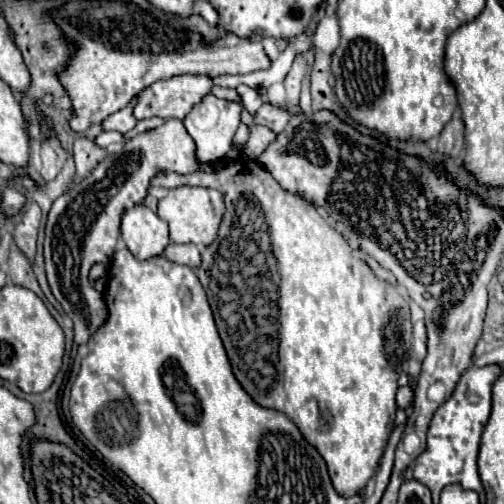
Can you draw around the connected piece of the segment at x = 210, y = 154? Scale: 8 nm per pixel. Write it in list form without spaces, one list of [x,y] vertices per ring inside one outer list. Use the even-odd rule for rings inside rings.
[[[206,95],[200,101],[200,105],[196,105],[184,117],[184,125],[186,125],[188,133],[192,135],[192,139],[196,141],[196,157],[198,157],[200,163],[216,163],[230,149],[238,149],[240,153],[244,153],[244,147],[234,145],[234,133],[240,125],[242,109],[244,109],[242,101],[226,101],[226,99],[220,99],[220,97],[214,97],[214,95]]]

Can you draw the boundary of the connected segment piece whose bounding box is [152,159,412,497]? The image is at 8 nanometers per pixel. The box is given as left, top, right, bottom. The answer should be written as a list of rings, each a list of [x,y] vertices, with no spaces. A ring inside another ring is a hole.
[[[236,159],[230,165],[224,165],[222,169],[214,169],[210,173],[190,173],[190,175],[158,173],[156,177],[152,177],[152,185],[154,187],[166,187],[166,189],[180,187],[180,185],[200,185],[200,187],[212,187],[212,189],[216,189],[224,195],[226,211],[224,211],[224,217],[222,217],[220,227],[218,227],[218,237],[212,241],[212,245],[208,245],[202,251],[202,263],[198,265],[198,279],[200,279],[202,287],[208,295],[208,301],[210,301],[210,307],[212,307],[212,313],[214,313],[214,319],[216,319],[218,333],[222,337],[224,349],[226,349],[228,359],[232,363],[232,371],[234,371],[236,379],[240,381],[240,385],[250,393],[250,397],[258,405],[282,411],[284,415],[288,415],[298,425],[304,439],[310,445],[314,445],[318,449],[318,453],[324,457],[324,461],[328,465],[328,471],[330,471],[332,485],[340,495],[350,497],[350,495],[360,493],[366,487],[368,479],[374,475],[374,471],[378,467],[378,461],[384,453],[384,445],[386,445],[386,441],[392,433],[392,427],[394,427],[394,413],[396,413],[396,399],[394,397],[396,397],[396,389],[398,389],[398,377],[402,373],[402,367],[404,367],[404,371],[408,369],[408,353],[412,351],[408,301],[398,293],[398,289],[392,283],[378,279],[376,273],[368,267],[366,261],[362,261],[360,257],[354,257],[348,241],[338,231],[334,231],[318,215],[316,207],[310,201],[304,201],[300,195],[288,193],[286,189],[282,189],[276,183],[276,179],[252,159]],[[244,193],[252,195],[260,205],[256,205],[256,201],[252,201],[252,197],[244,197],[244,201],[240,201],[240,205],[236,205],[238,197],[244,195]]]

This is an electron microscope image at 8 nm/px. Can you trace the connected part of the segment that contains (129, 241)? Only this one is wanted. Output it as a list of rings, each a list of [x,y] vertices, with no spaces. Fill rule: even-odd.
[[[134,205],[120,219],[120,237],[136,259],[162,255],[168,245],[168,223],[144,205]]]

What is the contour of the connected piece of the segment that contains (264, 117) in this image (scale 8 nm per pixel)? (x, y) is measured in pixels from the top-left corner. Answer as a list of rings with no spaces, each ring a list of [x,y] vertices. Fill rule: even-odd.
[[[264,103],[254,115],[252,115],[254,123],[258,125],[266,125],[270,127],[274,133],[280,133],[282,131],[282,123],[286,123],[290,119],[290,113],[282,107],[274,107],[270,103]]]

